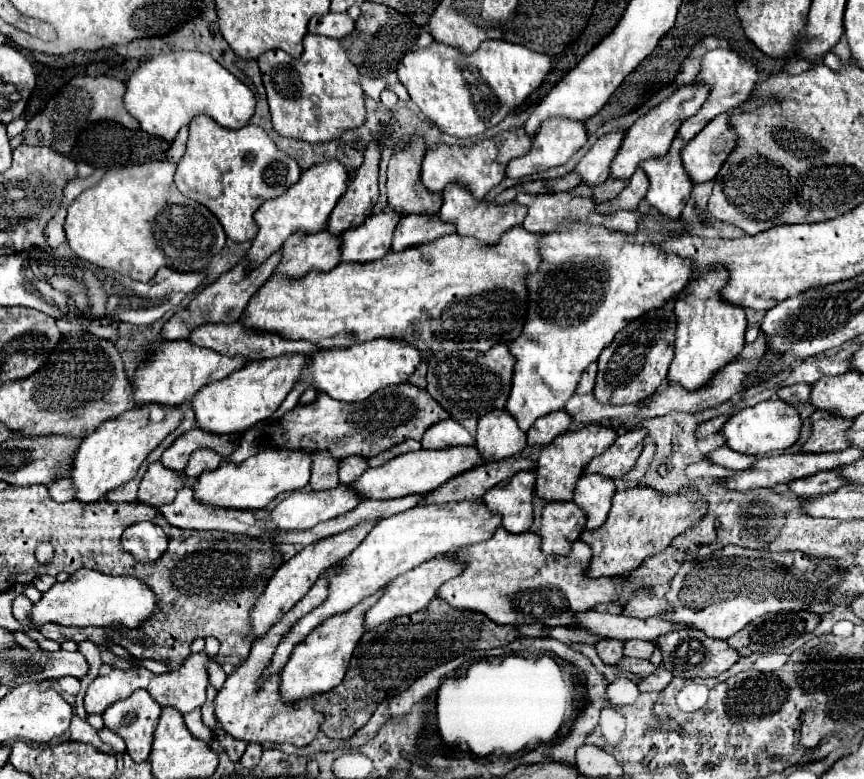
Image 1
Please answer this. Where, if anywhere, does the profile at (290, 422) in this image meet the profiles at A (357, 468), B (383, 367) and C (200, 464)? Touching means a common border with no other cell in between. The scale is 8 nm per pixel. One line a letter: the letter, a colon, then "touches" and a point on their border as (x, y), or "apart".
A: touches (354, 455)
B: touches (361, 400)
C: apart

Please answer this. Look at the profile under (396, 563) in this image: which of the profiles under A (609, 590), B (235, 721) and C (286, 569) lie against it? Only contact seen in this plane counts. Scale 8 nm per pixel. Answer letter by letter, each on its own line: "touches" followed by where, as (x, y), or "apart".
A: touches (478, 542)
B: touches (291, 628)
C: touches (357, 546)

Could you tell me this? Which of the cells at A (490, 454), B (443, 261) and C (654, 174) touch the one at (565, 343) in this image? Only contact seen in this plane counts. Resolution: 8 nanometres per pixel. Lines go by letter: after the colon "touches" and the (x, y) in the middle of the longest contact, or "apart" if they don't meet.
A: touches (515, 420)
B: touches (526, 289)
C: touches (662, 213)

